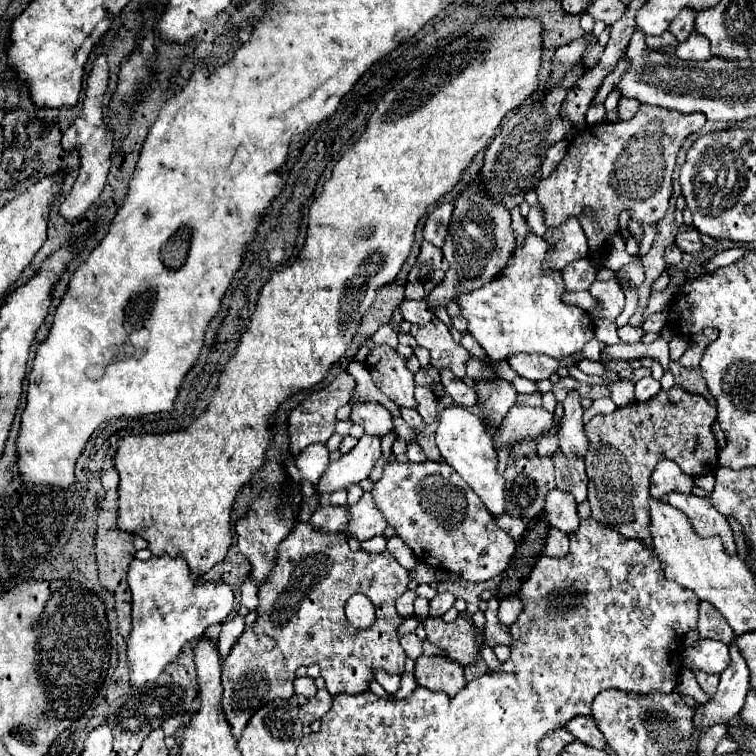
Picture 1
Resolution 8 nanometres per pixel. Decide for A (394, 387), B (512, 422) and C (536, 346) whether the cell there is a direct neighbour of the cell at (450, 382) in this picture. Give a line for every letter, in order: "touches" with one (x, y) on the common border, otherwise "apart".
A: apart
B: apart
C: touches (475, 394)

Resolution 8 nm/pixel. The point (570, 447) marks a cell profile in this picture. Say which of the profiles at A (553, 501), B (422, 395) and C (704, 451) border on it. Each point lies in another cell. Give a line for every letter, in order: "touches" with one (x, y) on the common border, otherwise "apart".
A: apart
B: apart
C: touches (587, 441)

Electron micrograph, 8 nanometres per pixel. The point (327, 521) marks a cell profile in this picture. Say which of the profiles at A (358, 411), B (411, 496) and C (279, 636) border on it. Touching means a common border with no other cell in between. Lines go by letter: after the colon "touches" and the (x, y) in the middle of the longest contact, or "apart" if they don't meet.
A: apart
B: apart
C: touches (325, 530)

